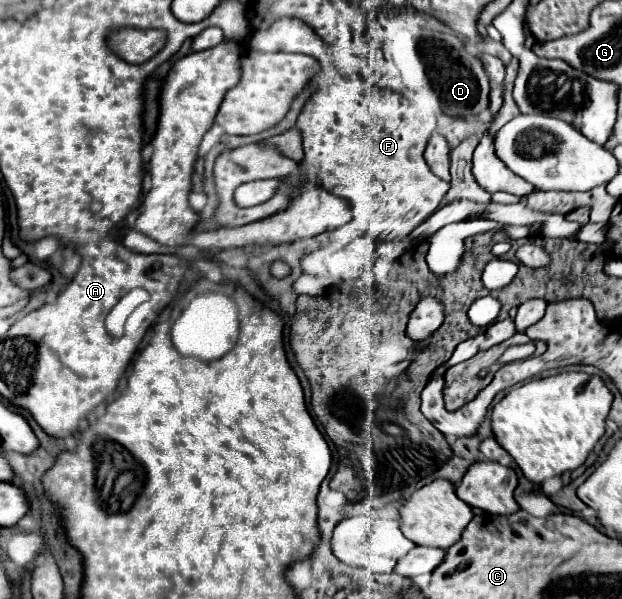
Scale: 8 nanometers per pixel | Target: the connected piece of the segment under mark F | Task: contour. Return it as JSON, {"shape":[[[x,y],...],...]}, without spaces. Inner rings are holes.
{"shape":[[[344,78],[320,86],[308,98],[298,116],[298,128],[302,132],[304,146],[302,162],[280,156],[274,148],[264,148],[261,143],[224,151],[215,161],[213,170],[218,194],[214,220],[220,226],[242,226],[266,218],[272,212],[282,210],[288,204],[290,192],[302,180],[308,180],[314,174],[314,178],[320,180],[328,192],[344,198],[354,194],[354,184],[372,184],[372,202],[382,202],[382,206],[374,206],[374,212],[378,210],[386,214],[384,210],[388,210],[388,234],[378,236],[382,240],[406,238],[426,216],[438,208],[442,196],[448,190],[448,182],[434,176],[424,160],[428,136],[432,136],[430,116],[424,118],[418,112],[412,116],[414,112],[408,102],[404,104],[404,98],[396,100],[396,104],[364,104],[368,96],[372,96],[376,102],[392,100],[390,90],[376,88],[364,78]],[[259,179],[281,179],[280,188],[268,202],[252,208],[236,206],[232,196],[234,190],[244,182]]]}

